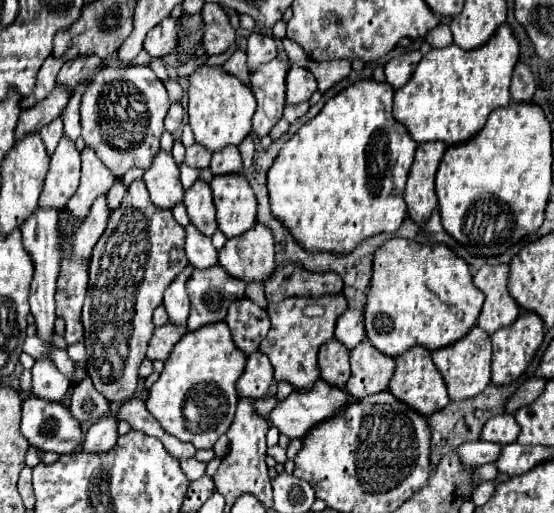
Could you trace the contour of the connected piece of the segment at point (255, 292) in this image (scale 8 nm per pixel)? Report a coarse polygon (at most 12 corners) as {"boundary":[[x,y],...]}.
{"boundary":[[258,282],[246,286],[245,296],[262,308],[268,305],[264,288]]}

